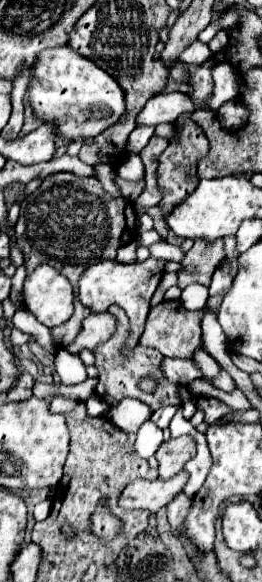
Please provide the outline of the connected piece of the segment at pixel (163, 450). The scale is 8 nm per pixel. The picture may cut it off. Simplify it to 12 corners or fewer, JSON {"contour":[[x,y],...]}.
{"contour":[[169,438],[159,446],[159,478],[171,478],[195,456],[195,438]]}

